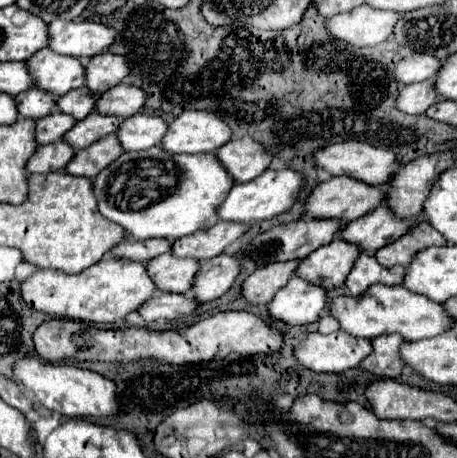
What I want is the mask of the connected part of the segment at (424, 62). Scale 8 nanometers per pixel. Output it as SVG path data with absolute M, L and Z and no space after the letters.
M411 54L405 56L397 68L395 68L395 78L401 84L413 84L421 82L427 78L435 78L441 68L441 60L433 54Z

